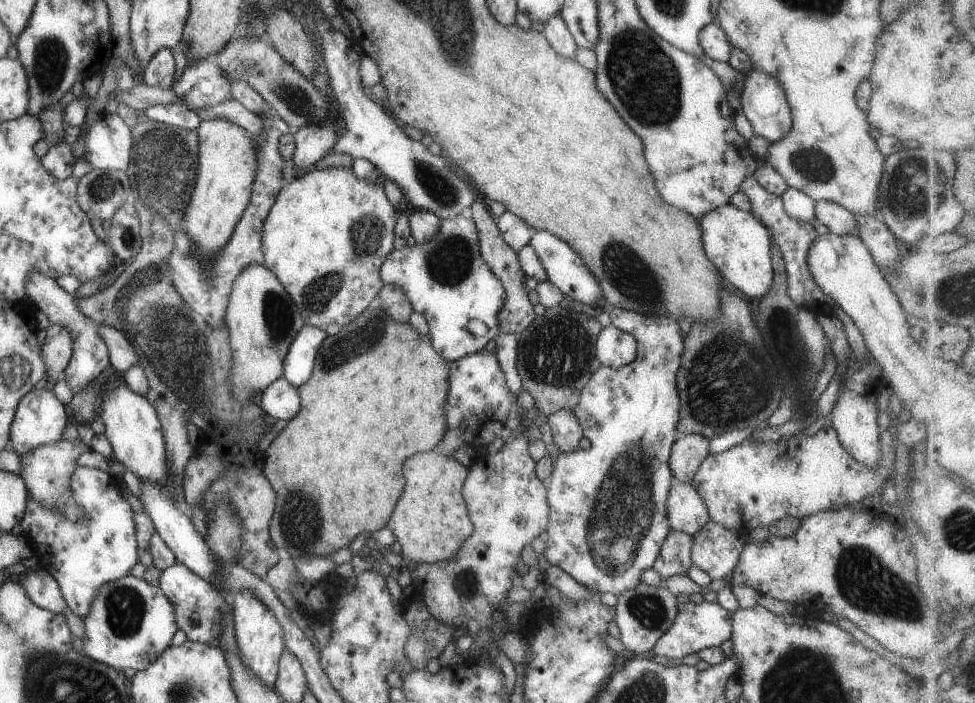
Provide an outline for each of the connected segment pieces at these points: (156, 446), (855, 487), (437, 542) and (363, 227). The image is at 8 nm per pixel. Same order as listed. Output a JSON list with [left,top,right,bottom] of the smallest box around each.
[[97,382,168,490],[690,424,883,534],[386,451,473,563],[261,168,398,330]]

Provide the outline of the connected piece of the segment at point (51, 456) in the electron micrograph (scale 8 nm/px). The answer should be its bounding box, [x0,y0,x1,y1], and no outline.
[20,438,91,519]

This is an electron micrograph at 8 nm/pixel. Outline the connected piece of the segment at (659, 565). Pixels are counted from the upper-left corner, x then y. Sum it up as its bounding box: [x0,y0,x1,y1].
[650,529,692,579]

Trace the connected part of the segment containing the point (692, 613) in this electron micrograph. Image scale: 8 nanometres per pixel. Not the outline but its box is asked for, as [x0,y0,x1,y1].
[653,602,731,659]

